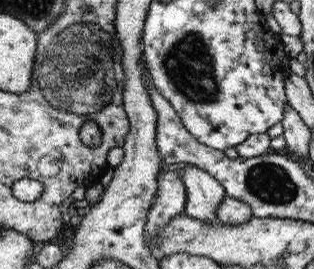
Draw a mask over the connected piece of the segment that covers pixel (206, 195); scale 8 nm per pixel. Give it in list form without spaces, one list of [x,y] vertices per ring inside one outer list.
[[[198,166],[182,168],[181,171],[182,183],[186,187],[185,213],[205,223],[218,224],[216,208],[226,198],[222,183]]]

